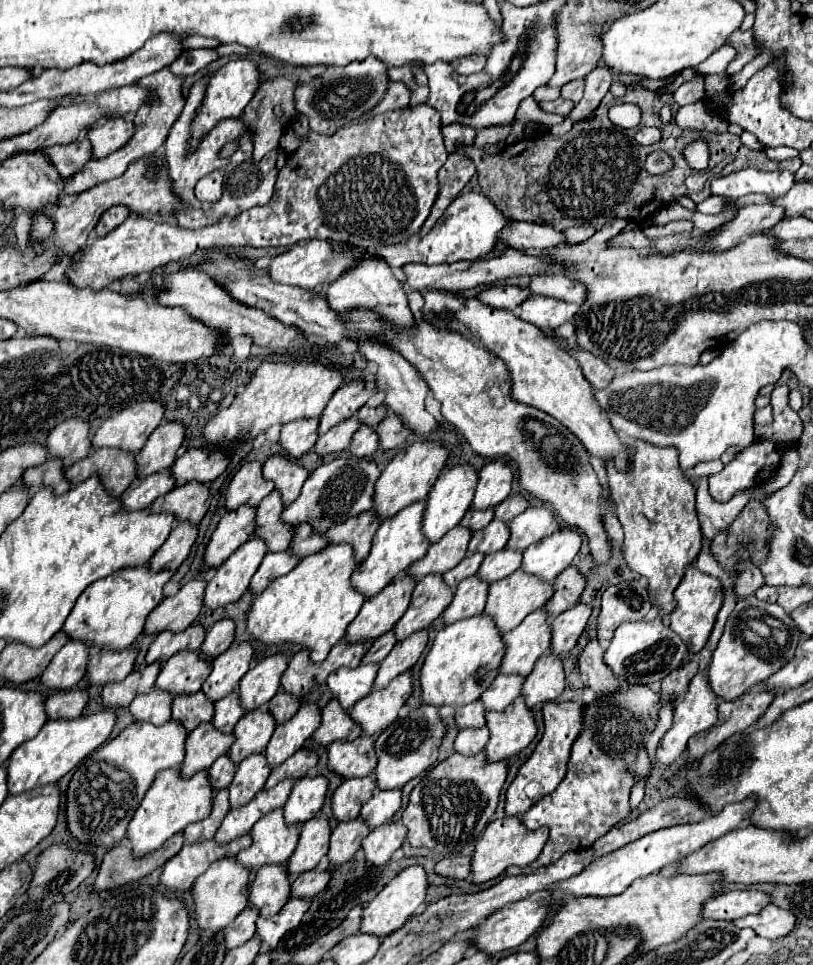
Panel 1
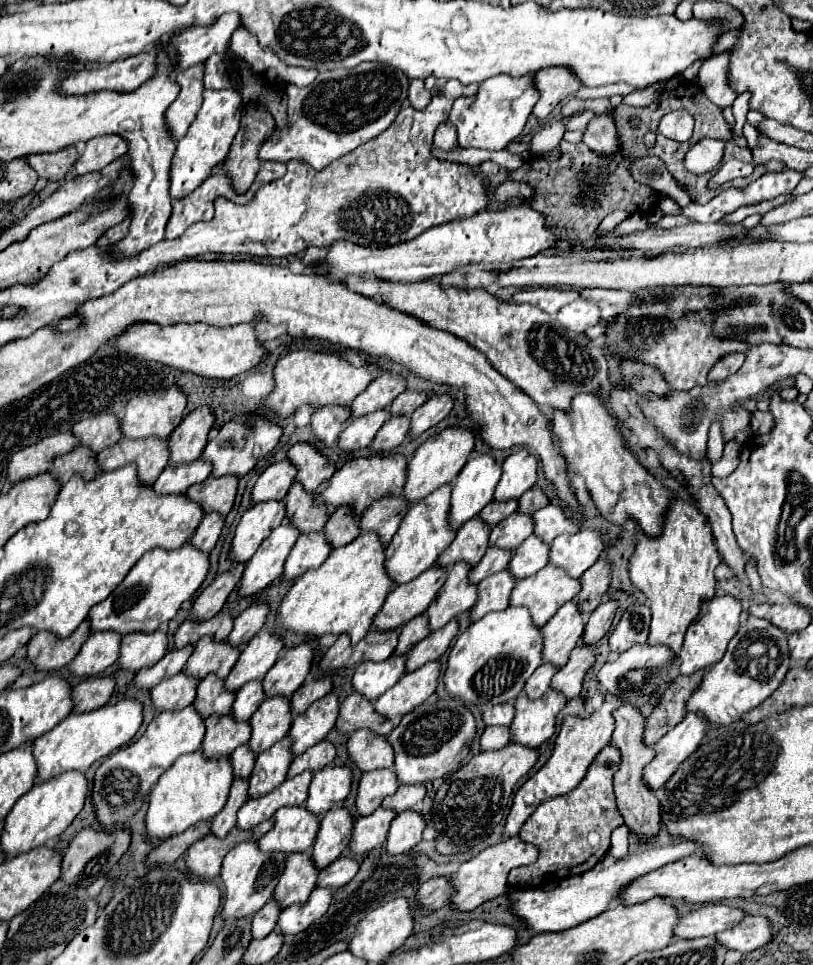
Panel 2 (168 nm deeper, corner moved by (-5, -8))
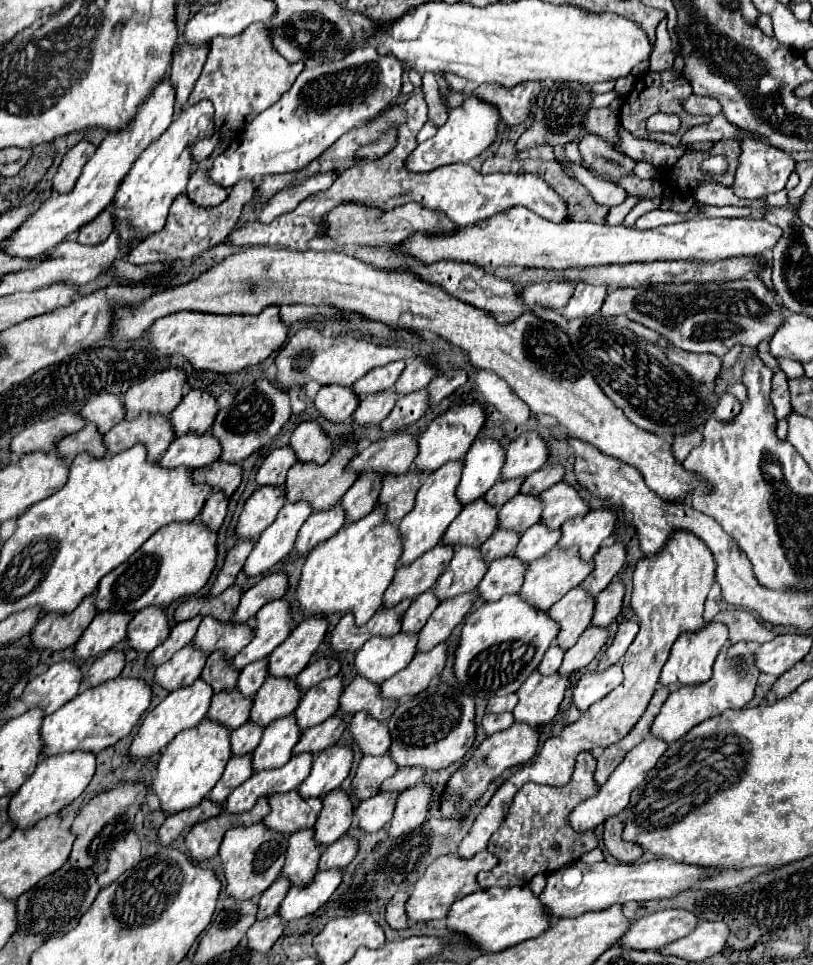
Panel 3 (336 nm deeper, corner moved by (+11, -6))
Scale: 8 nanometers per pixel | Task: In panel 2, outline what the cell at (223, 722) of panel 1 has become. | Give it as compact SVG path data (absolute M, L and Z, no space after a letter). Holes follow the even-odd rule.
M252 680L248 684L244 684L238 692L236 692L236 700L234 700L234 718L236 720L248 720L260 706L260 702L266 700L266 694L262 690L262 680Z

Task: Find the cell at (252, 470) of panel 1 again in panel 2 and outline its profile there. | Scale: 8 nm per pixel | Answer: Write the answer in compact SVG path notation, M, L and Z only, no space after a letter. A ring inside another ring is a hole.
M288 460L274 462L260 474L252 490L252 502L282 500L288 494L290 486L294 484L294 478L296 478L296 468L292 468Z

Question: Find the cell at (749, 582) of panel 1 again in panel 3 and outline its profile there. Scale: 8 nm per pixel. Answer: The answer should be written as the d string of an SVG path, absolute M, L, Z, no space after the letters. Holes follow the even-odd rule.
M696 428L696 430L690 430L686 434L680 434L680 436L674 436L672 440L672 456L682 462L696 446L700 446L704 442L704 436L702 436L702 428Z

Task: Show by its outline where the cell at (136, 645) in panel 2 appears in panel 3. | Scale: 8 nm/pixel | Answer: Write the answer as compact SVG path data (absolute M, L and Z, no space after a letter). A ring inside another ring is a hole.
M144 608L144 612L136 612L134 618L128 624L128 646L136 652L152 652L160 642L164 642L170 634L170 626L168 626L168 616L164 612L164 608Z

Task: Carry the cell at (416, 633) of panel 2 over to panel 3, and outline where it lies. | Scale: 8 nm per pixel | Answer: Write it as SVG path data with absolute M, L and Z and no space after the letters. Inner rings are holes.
M432 590L424 592L422 596L418 596L410 608L406 610L406 614L402 616L402 632L404 634L418 634L420 628L426 624L426 620L430 618L430 614L436 610L440 602L436 600L436 596L432 596Z

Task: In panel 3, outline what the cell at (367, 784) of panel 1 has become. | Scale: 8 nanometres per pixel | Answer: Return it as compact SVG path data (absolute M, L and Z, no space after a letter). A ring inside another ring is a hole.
M388 754L384 756L364 756L358 764L358 770L356 770L356 776L352 780L352 790L354 790L354 796L358 800L368 800L372 796L378 794L380 790L380 784L394 776L396 772L396 764L392 764L392 758Z

